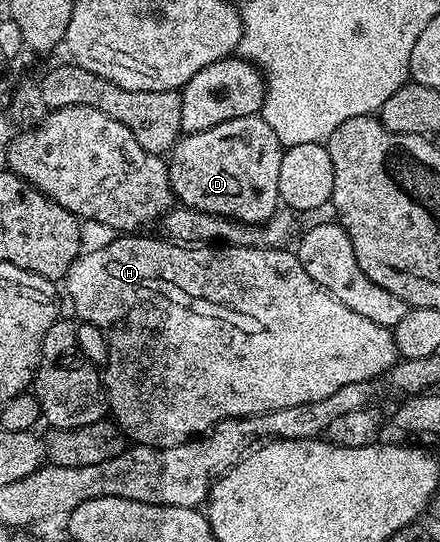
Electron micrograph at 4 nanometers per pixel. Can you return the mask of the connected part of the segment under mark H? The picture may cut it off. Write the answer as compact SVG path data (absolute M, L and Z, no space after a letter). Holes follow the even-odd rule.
M119 235L116 236L116 241L111 241L108 245L101 246L100 249L89 250L90 248L88 248L86 251L80 252L79 258L71 264L65 278L67 293L71 296L71 305L75 308L76 315L81 320L96 325L103 332L104 339L108 341L107 370L104 368L101 373L105 400L110 416L115 424L122 429L123 436L127 438L128 442L136 445L148 445L151 448L177 447L178 444L185 444L186 441L206 434L225 419L253 417L256 413L281 411L281 407L297 407L301 403L317 403L317 399L326 399L329 395L333 395L333 391L338 391L340 387L345 387L349 383L375 381L379 379L382 373L384 376L397 360L394 332L381 327L377 323L372 323L369 319L361 319L361 315L357 315L357 311L349 311L349 307L345 307L345 303L341 303L341 299L333 299L333 295L329 295L329 291L325 291L325 287L313 283L313 279L309 279L309 271L305 271L305 267L301 267L298 252L291 250L290 253L290 248L257 249L255 247L241 247L240 245L188 247L177 245L174 241L160 239L158 236L156 236L157 238L143 236L147 235ZM173 283L183 285L183 289L187 289L187 291L189 291L189 287L193 287L193 291L197 295L203 295L203 297L225 297L227 305L239 307L245 313L249 313L251 317L257 317L259 321L257 321L255 327L263 329L259 339L253 339L253 343L247 345L247 347L227 351L227 353L225 353L225 349L223 349L223 353L217 349L215 355L207 347L191 345L191 343L185 343L181 339L177 341L177 337L173 341L173 333L177 335L177 331L173 327L159 327L159 313L161 313L159 303L165 301L165 285L167 285L167 301L171 305L183 309L183 291L179 291Z

